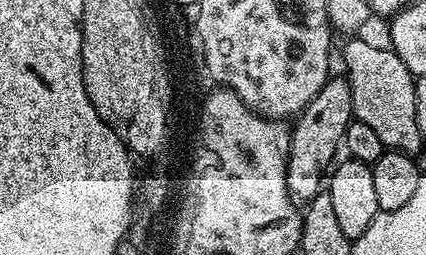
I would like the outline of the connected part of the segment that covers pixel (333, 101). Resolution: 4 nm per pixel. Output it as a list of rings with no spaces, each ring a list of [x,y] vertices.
[[[331,76],[321,88],[321,92],[317,92],[317,96],[313,96],[313,100],[309,100],[307,107],[294,119],[290,127],[291,143],[287,153],[287,186],[296,203],[306,204],[321,193],[325,171],[336,161],[335,153],[338,150],[340,153],[343,137],[353,120],[352,110],[353,96],[350,94],[350,84],[346,77]]]

